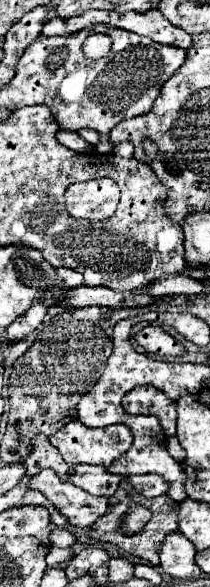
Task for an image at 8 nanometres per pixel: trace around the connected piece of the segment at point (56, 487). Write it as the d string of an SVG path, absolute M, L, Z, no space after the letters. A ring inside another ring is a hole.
M41 470L33 476L29 488L41 490L69 518L69 522L79 528L91 528L105 516L105 512L109 512L107 496L91 496L69 482L61 482L53 470Z

